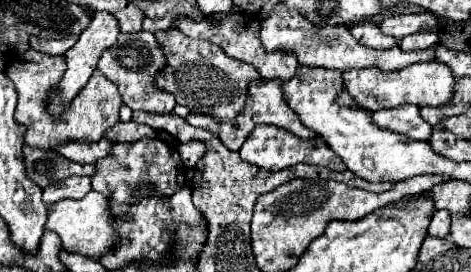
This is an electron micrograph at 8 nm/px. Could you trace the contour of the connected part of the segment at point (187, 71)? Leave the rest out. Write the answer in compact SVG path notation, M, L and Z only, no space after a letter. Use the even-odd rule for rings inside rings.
M175 28L157 32L155 38L167 56L167 66L161 76L157 76L157 84L161 86L161 90L171 92L177 104L191 108L191 112L207 114L217 122L235 120L243 112L251 82L261 80L259 72L253 66L229 58L223 48L213 42L193 40Z

